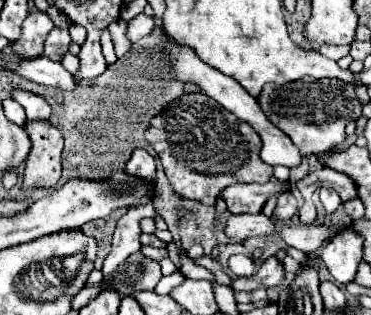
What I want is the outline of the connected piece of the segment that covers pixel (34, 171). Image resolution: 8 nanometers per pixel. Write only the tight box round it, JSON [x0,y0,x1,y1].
[23,121,63,191]

